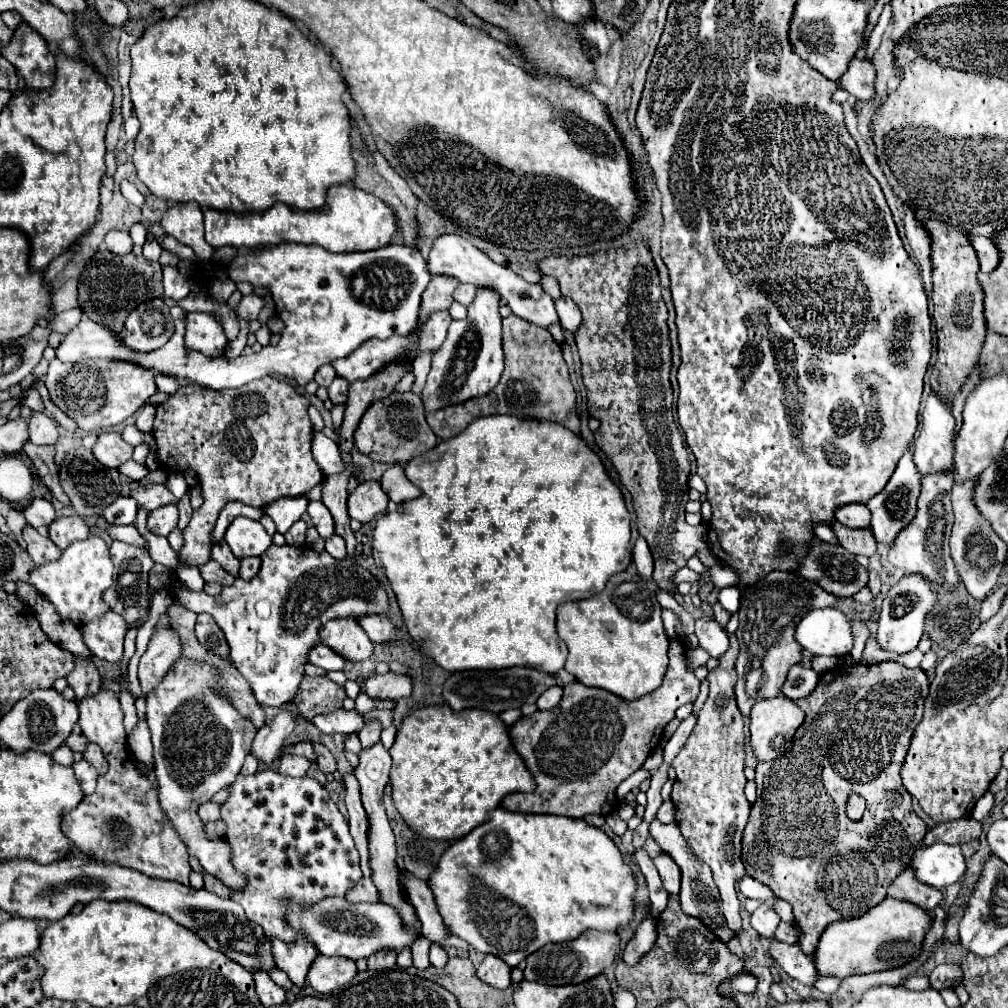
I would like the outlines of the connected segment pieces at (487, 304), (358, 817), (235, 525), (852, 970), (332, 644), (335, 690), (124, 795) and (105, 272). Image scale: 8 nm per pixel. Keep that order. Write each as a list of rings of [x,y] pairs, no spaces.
[[[477,288],[477,296],[469,306],[465,320],[455,320],[449,326],[447,340],[433,354],[431,372],[421,392],[425,412],[437,412],[443,406],[467,402],[475,396],[483,396],[495,388],[503,372],[503,350],[501,350],[501,316],[499,296],[487,288]]]
[[[353,774],[345,776],[345,804],[349,810],[349,826],[351,826],[351,836],[355,840],[355,846],[361,854],[361,870],[363,876],[371,876],[371,866],[369,866],[369,844],[367,844],[367,834],[369,834],[369,820],[367,820],[367,812],[361,804],[361,796],[359,796],[359,784],[353,778]]]
[[[239,516],[229,524],[225,532],[225,542],[237,558],[247,558],[261,556],[265,548],[271,544],[271,536],[259,522]]]
[[[887,898],[883,904],[871,908],[871,912],[855,918],[831,924],[819,940],[815,952],[815,966],[823,976],[855,976],[893,970],[913,962],[921,954],[921,946],[927,930],[931,928],[931,914],[911,902]]]
[[[351,616],[333,618],[319,630],[321,642],[345,656],[347,660],[367,660],[373,654],[373,642]]]
[[[305,676],[299,684],[299,690],[293,698],[299,714],[307,720],[311,720],[317,714],[329,714],[343,706],[345,700],[345,688],[335,684],[329,678],[311,678]]]
[[[101,690],[99,694],[81,700],[79,726],[87,740],[103,750],[109,762],[109,772],[97,780],[97,788],[91,796],[85,796],[77,808],[63,816],[63,834],[73,848],[93,860],[139,870],[151,878],[189,884],[191,866],[187,846],[161,808],[157,786],[149,776],[139,772],[129,752],[119,698],[109,690]]]
[[[111,252],[95,254],[79,276],[81,308],[89,314],[91,320],[109,326],[117,334],[123,332],[127,312],[131,312],[135,304],[161,296],[163,296],[161,264],[149,262],[143,256],[135,256],[135,254],[125,254],[125,256],[115,256]]]

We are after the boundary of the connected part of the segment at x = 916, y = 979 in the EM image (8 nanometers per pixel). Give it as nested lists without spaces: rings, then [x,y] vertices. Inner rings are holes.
[[[911,976],[911,978],[905,978],[901,982],[901,986],[905,986],[907,990],[927,990],[931,988],[929,986],[929,980],[925,976]]]

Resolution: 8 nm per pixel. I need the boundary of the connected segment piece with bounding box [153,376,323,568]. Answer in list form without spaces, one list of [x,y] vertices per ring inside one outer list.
[[[265,376],[249,382],[239,390],[223,390],[223,392],[207,392],[205,388],[195,388],[195,384],[187,384],[169,396],[167,402],[157,406],[153,436],[157,440],[157,460],[167,470],[185,472],[193,468],[199,476],[199,484],[203,490],[203,504],[193,512],[191,522],[183,530],[185,544],[179,552],[179,558],[189,566],[201,568],[211,558],[213,528],[219,516],[219,510],[231,502],[239,500],[253,508],[265,508],[271,502],[283,496],[303,496],[315,484],[323,480],[323,472],[315,464],[311,456],[311,422],[307,416],[309,400],[295,392],[287,382],[277,380],[273,376]]]

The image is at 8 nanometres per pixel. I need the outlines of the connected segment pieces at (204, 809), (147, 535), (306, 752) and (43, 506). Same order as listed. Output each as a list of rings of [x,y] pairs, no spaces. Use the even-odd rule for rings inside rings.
[[[205,802],[197,808],[197,816],[201,818],[203,824],[207,822],[215,822],[219,818],[219,804],[213,804],[213,802]]]
[[[139,508],[139,516],[137,516],[137,522],[135,522],[135,526],[137,526],[137,530],[139,530],[139,534],[145,538],[145,542],[147,542],[147,550],[149,550],[149,554],[151,554],[151,558],[153,558],[153,562],[159,562],[159,564],[163,564],[163,566],[167,566],[167,568],[177,568],[179,566],[179,560],[177,560],[177,552],[169,546],[169,542],[167,542],[167,538],[163,538],[163,536],[157,536],[157,534],[153,534],[151,530],[147,530],[147,524],[145,524],[145,520],[147,520],[147,510],[143,510],[143,508]]]
[[[297,742],[297,744],[285,746],[281,750],[281,754],[299,754],[299,756],[307,756],[309,760],[315,762],[315,754],[313,754],[313,744],[311,742]]]
[[[33,498],[33,502],[25,508],[25,518],[33,528],[49,526],[55,520],[55,508],[45,498]]]

